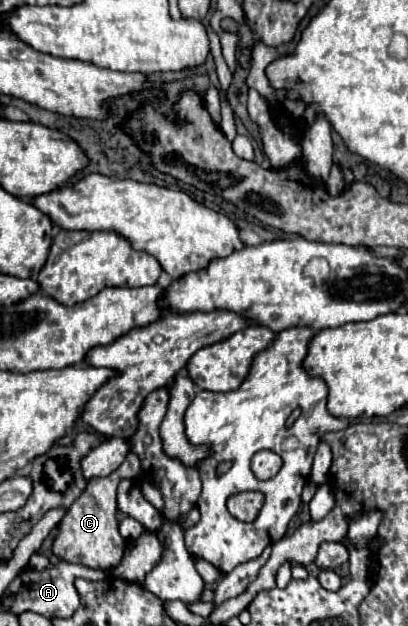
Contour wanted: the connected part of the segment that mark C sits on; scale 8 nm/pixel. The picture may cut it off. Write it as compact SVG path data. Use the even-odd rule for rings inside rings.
M128 453L124 463L106 477L92 477L86 491L72 503L68 513L58 525L58 537L54 541L54 553L68 563L80 563L92 569L112 569L120 563L128 543L118 533L116 521L116 487L120 479L128 475L140 475L140 459L134 453Z

